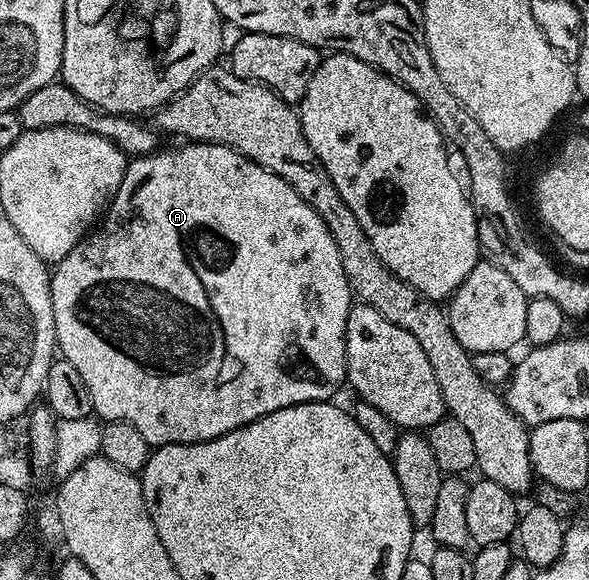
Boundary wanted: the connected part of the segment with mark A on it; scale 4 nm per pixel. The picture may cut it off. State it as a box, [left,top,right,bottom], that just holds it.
[49,140,355,448]

